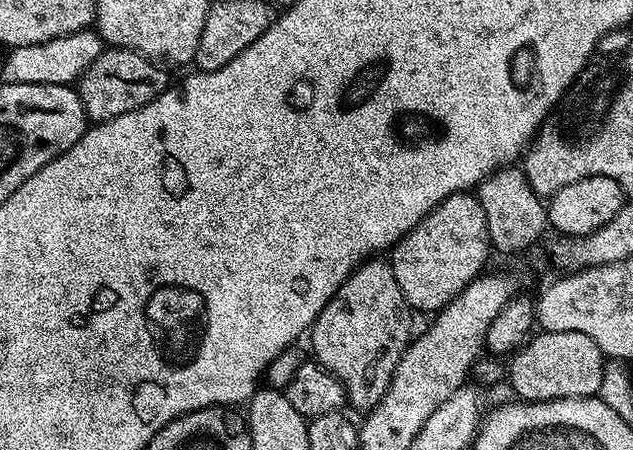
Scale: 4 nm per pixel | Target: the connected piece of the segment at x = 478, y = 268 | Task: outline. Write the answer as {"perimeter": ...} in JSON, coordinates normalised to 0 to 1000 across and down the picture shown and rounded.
{"perimeter":[[[750,429],[712,431],[705,444],[694,449],[633,538],[619,549],[616,580],[622,622],[629,622],[629,640],[635,640],[635,658],[641,658],[652,691],[694,693],[705,676],[711,676],[711,667],[724,660],[749,620],[758,616],[769,593],[765,589],[771,582],[771,556],[774,558],[774,540],[768,471],[761,471],[761,453],[752,442]]]}

